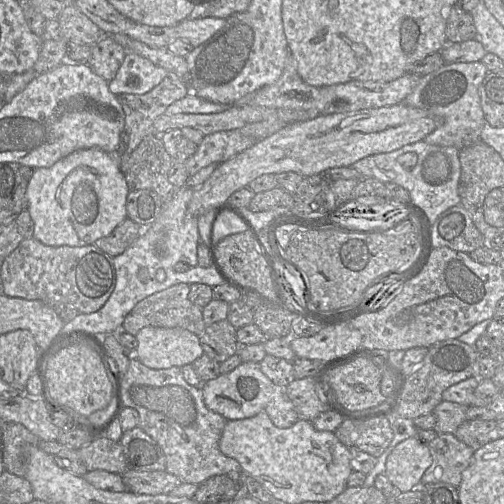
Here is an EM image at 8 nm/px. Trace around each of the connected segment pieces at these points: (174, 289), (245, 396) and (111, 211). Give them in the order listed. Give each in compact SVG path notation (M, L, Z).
M178 283L142 299L126 315L121 330L135 336L141 328L146 326L183 328L200 336L206 325L202 316L202 308L193 304L188 298L189 286L186 283Z
M242 362L231 372L201 385L205 405L227 421L251 418L265 411L276 427L289 428L298 421L298 415L284 388L272 382L255 362Z
M98 148L77 150L47 168L36 168L26 189L27 207L34 223L33 238L47 246L81 247L108 236L124 219L129 187L110 155Z

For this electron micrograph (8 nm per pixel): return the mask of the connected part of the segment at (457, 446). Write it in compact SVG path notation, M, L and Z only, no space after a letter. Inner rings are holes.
M438 434L428 447L432 463L423 474L421 484L444 482L458 488L463 471L471 463L473 449L454 434Z

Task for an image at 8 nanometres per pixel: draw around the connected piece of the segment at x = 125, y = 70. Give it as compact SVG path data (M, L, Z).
M127 53L115 77L108 82L109 91L115 95L145 94L157 86L169 72L149 59Z

